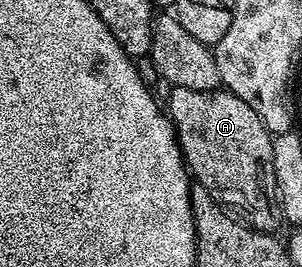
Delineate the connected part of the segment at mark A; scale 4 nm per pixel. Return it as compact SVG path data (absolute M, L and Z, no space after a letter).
M173 87L170 92L167 118L177 132L181 156L196 186L207 189L216 203L246 227L276 232L285 214L275 181L274 136L263 125L259 113L224 89L200 91Z

